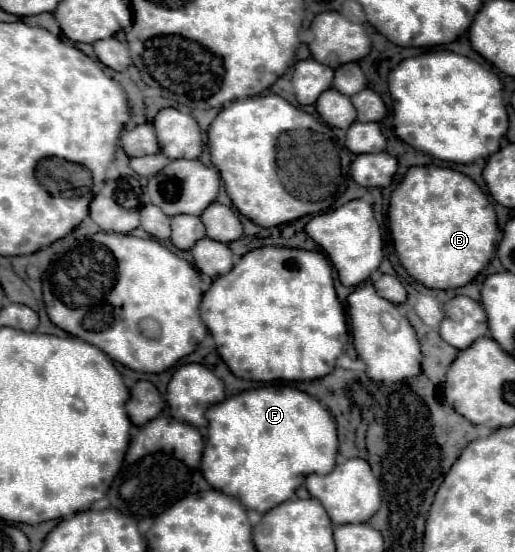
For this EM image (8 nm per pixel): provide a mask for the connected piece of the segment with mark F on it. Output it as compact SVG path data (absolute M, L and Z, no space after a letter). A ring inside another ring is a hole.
M283 384L251 388L212 405L205 416L209 420L209 434L201 458L201 472L215 490L237 498L247 510L267 512L273 506L293 498L303 476L329 474L329 470L335 466L339 446L335 422L317 398L301 390Z

